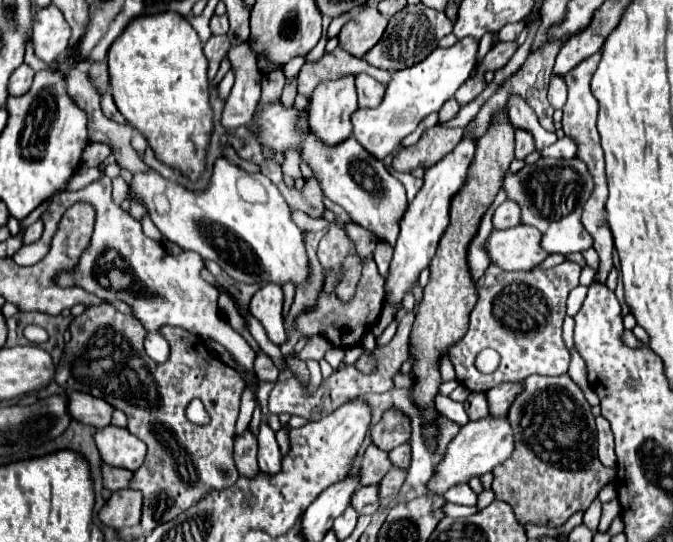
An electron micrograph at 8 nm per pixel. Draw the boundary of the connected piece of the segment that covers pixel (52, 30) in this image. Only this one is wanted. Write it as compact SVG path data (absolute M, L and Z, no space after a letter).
M54 4L36 12L32 26L32 44L40 60L48 64L56 62L64 54L68 38L70 38L70 26L66 24L62 12Z

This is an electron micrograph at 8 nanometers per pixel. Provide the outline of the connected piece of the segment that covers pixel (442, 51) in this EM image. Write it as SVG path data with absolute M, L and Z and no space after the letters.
M462 38L450 48L436 48L426 60L412 68L404 68L392 74L392 80L386 88L386 96L378 108L356 110L354 138L378 160L384 160L398 148L398 142L416 130L418 122L432 112L438 112L442 104L454 96L454 92L470 78L470 72L476 66L478 40Z

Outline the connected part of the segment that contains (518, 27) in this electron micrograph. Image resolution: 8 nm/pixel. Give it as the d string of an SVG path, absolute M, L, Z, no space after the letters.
M522 22L506 24L506 26L498 32L498 40L500 40L500 42L514 42L522 30L524 30L524 24L522 24Z

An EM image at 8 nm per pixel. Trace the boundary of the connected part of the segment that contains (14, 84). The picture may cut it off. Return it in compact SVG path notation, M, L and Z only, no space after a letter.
M22 64L20 68L16 68L10 76L10 82L8 82L8 94L10 96L22 96L30 90L30 84L32 84L32 78L34 78L34 70L26 64Z

